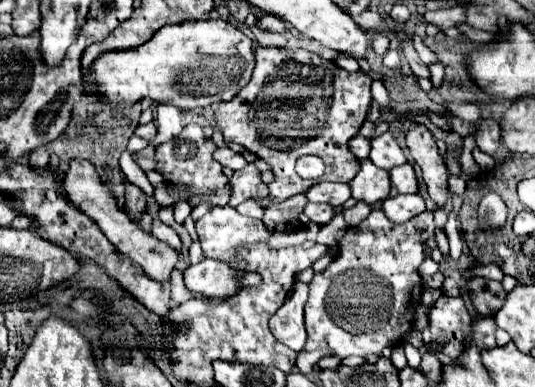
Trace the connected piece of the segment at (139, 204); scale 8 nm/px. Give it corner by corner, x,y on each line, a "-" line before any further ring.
127,182
125,186
127,186
127,192
125,192
125,204
123,204
123,208
125,208
125,212
127,212
135,222
139,222
141,216
145,214
145,202
147,202
147,198
145,198
145,194
141,192
141,188
137,188
135,184

